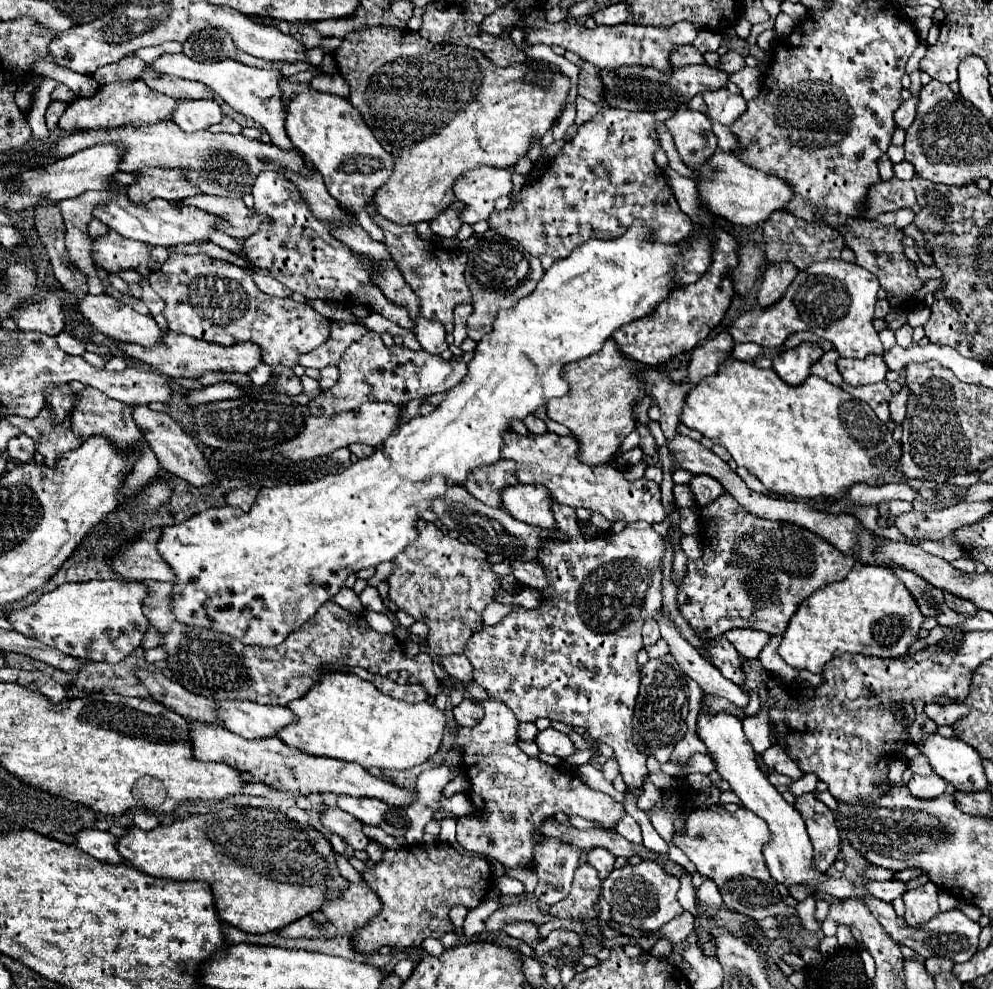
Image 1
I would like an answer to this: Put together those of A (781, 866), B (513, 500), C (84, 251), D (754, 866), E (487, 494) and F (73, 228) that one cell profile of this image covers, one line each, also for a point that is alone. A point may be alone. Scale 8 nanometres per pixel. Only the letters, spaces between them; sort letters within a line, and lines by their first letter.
A
B
C F
D
E

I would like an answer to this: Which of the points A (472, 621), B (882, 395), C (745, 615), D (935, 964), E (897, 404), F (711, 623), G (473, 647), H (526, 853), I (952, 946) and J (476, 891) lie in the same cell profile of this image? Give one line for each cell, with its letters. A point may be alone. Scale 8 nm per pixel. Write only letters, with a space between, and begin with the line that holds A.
A
B
C F
D
E
G
H
I
J

